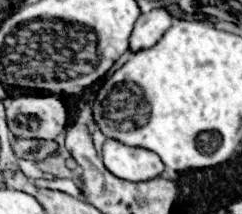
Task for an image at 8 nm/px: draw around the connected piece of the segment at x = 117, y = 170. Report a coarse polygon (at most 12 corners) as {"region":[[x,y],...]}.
{"region":[[106,139],[106,169],[126,181],[148,181],[162,159],[142,147]]}

